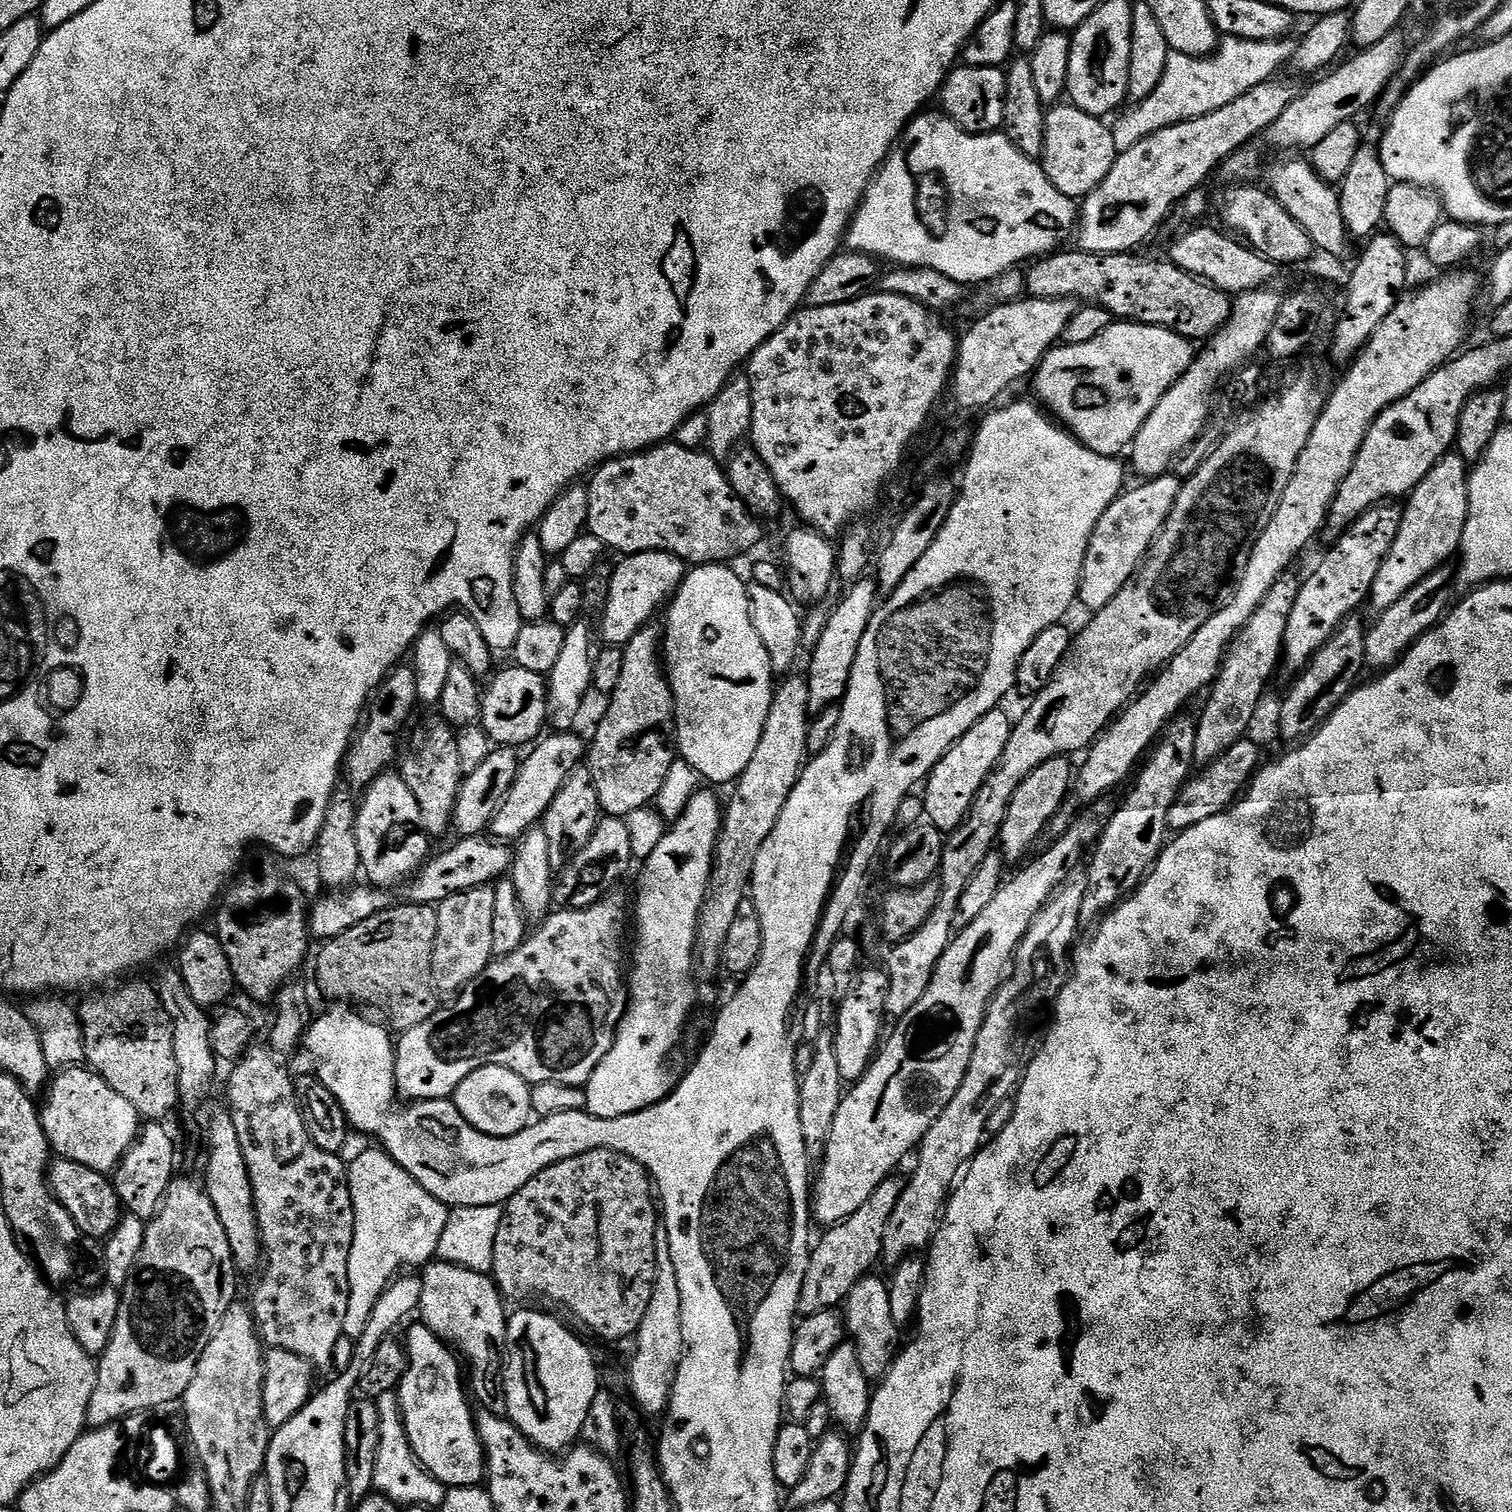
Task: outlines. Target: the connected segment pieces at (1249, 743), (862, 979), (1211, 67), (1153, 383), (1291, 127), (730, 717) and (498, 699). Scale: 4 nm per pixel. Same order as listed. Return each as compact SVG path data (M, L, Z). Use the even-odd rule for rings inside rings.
M1252 738L1234 742L1234 746L1230 746L1230 750L1226 750L1226 754L1222 754L1214 762L1203 765L1199 771L1188 777L1188 781L1182 786L1174 806L1170 808L1169 829L1173 833L1179 834L1190 826L1198 826L1198 822L1206 822L1206 818L1214 818L1214 814L1225 812L1240 799L1261 764L1260 748L1252 741Z
M863 969L856 983L847 991L836 1020L833 1044L838 1054L838 1074L845 1082L855 1082L863 1078L872 1061L875 1060L882 1040L882 1024L886 1021L885 1000L889 990L887 971L883 969Z
M1225 36L1216 45L1216 50L1208 56L1191 56L1181 52L1169 51L1166 58L1166 70L1162 73L1162 82L1154 86L1154 94L1137 101L1132 109L1121 111L1115 117L1116 124L1111 125L1114 134L1114 146L1117 153L1130 150L1130 146L1138 146L1142 138L1150 138L1150 134L1158 134L1158 130L1166 130L1166 126L1178 126L1178 122L1190 122L1194 118L1202 118L1202 114L1214 114L1214 110L1222 110L1234 98L1242 98L1254 86L1262 86L1262 82L1273 79L1284 64L1291 63L1297 41L1291 37L1284 37L1281 40L1247 40L1237 36Z
M1113 322L1109 328L1102 330L1102 334L1098 334L1098 338L1093 338L1091 342L1078 342L1077 344L1061 343L1059 346L1052 348L1044 355L1043 362L1036 367L1034 373L1034 381L1036 380L1036 396L1035 399L1063 427L1067 428L1076 439L1081 440L1090 450L1094 450L1103 456L1119 457L1120 451L1127 449L1131 445L1132 440L1138 434L1138 430L1142 426L1142 422L1146 422L1146 418L1150 418L1150 410L1154 410L1154 406L1158 406L1158 402L1162 398L1162 394L1166 394L1166 390L1170 390L1170 386L1174 386L1174 382L1178 382L1178 378L1182 378L1182 374L1186 374L1186 370L1192 365L1194 359L1194 344L1186 336L1181 336L1179 332L1171 327L1154 324L1138 324L1135 322Z
M1404 30L1386 34L1386 38L1382 38L1382 42L1378 42L1370 48L1359 49L1353 60L1345 59L1343 62L1337 63L1327 74L1315 79L1312 82L1314 84L1310 85L1305 92L1303 89L1296 96L1294 102L1290 102L1290 106L1286 106L1286 110L1282 110L1278 122L1274 122L1266 129L1262 137L1263 143L1268 143L1272 148L1304 148L1304 150L1318 146L1318 142L1322 142L1322 138L1326 138L1326 134L1330 134L1338 126L1360 118L1356 116L1362 115L1375 100L1377 103L1383 97L1384 89L1392 83L1394 77L1399 73L1409 51L1410 43L1408 44L1408 36Z
M701 564L693 567L685 575L677 588L675 596L667 605L668 625L662 628L662 664L666 669L668 685L672 687L672 697L676 703L676 747L679 759L685 760L696 771L697 777L709 780L712 784L728 784L739 780L746 766L750 766L750 758L754 758L754 749L758 746L758 738L762 738L762 726L766 726L766 714L770 714L770 702L774 691L774 673L770 666L770 654L766 654L766 646L762 646L762 638L754 630L754 622L750 622L750 606L748 605L748 584L740 581L736 572L724 564Z
M510 666L510 668L502 669L500 673L498 672L487 681L489 684L486 684L480 697L479 727L484 727L484 732L493 740L491 742L493 745L531 745L541 739L542 733L545 731L545 729L543 730L544 724L546 728L550 720L548 686L545 677L541 673L531 672L517 666Z

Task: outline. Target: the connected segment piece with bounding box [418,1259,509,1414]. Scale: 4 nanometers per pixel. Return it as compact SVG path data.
M439 1259L423 1265L419 1279L421 1282L419 1319L439 1340L449 1346L455 1346L462 1356L464 1351L466 1372L467 1375L468 1372L472 1375L470 1392L475 1399L477 1396L484 1403L483 1411L493 1414L503 1413L504 1356L508 1352L509 1313L504 1312L506 1300L501 1296L495 1280L491 1275L476 1273L474 1270L448 1264Z

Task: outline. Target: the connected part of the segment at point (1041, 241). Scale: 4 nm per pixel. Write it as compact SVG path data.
M921 111L909 122L904 130L903 136L896 142L895 148L888 153L888 157L880 166L879 172L873 178L864 192L864 199L860 201L860 207L856 210L856 215L852 217L851 224L848 225L846 244L853 252L861 252L867 256L875 256L881 262L889 260L890 265L905 268L929 268L930 270L942 271L959 282L966 280L991 281L1000 276L1003 272L1011 272L1023 260L1031 261L1033 258L1047 256L1059 249L1064 239L1071 237L1078 228L1078 204L1075 199L1067 197L1066 194L1055 188L1054 183L1046 178L1043 166L1033 157L1022 154L1014 142L1004 135L1003 131L998 132L964 132L958 125L944 115L943 111L928 112Z

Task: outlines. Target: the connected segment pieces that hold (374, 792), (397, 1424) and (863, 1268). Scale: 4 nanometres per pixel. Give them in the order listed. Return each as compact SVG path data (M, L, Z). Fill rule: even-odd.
M389 770L369 786L362 799L356 809L356 836L363 875L368 875L369 885L385 890L399 889L424 867L430 856L430 837L424 831L418 798L414 798L410 786L406 786L399 774Z
M393 1391L377 1397L379 1410L378 1462L374 1466L373 1489L393 1503L403 1506L422 1506L438 1510L445 1502L447 1487L438 1482L417 1462L400 1414L399 1395Z
M896 1179L884 1180L882 1186L866 1198L865 1204L850 1214L850 1218L831 1225L817 1244L815 1241L808 1258L806 1278L802 1282L802 1294L798 1298L801 1317L839 1309L857 1282L875 1269L872 1267L878 1264L884 1251L884 1235L890 1214L894 1214L894 1206L898 1206L898 1198L902 1198L905 1186L903 1179Z

